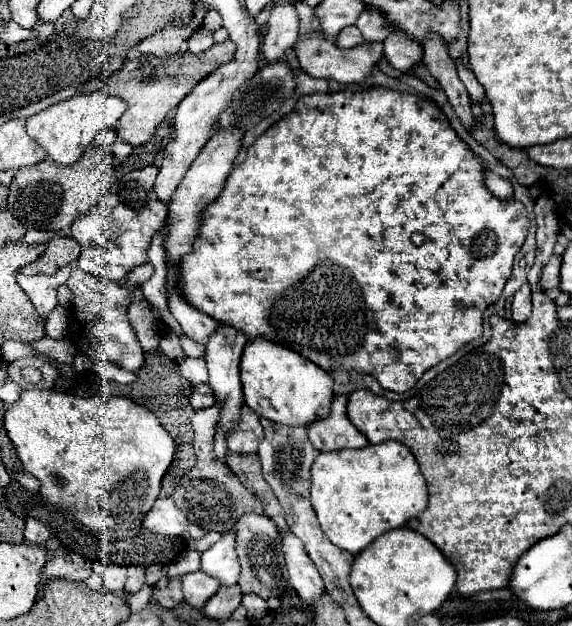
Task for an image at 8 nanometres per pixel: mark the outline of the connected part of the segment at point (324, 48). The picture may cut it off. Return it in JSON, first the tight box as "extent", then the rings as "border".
{"extent":[296,35,384,83],"border":[[[306,35],[296,47],[296,57],[300,67],[312,75],[322,79],[334,79],[338,83],[366,83],[366,79],[372,75],[372,71],[378,67],[378,61],[384,57],[382,43],[364,41],[362,45],[356,45],[352,49],[340,49],[330,39],[320,35]]]}

